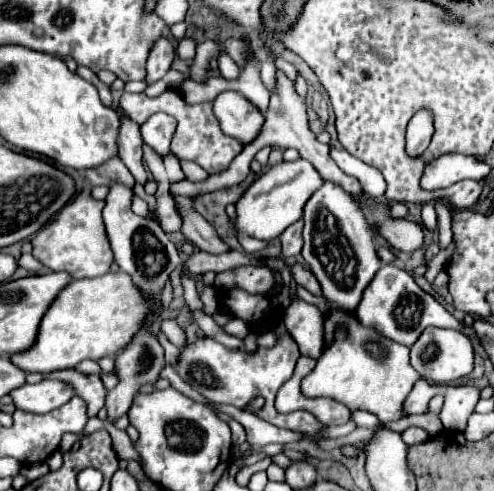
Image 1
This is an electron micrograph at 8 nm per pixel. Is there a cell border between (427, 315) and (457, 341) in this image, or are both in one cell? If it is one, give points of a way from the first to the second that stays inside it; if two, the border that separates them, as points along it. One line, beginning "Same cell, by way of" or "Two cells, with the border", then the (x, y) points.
Two cells, with the border (409, 347), (412, 347), (420, 338), (422, 332), (429, 329), (429, 327), (461, 329)

